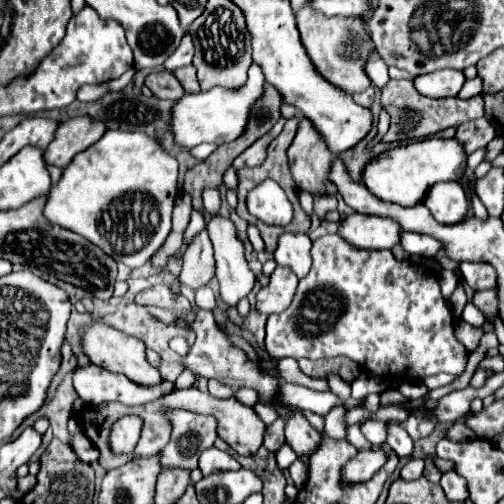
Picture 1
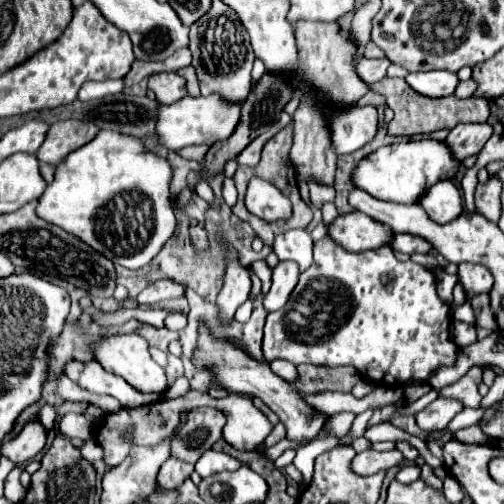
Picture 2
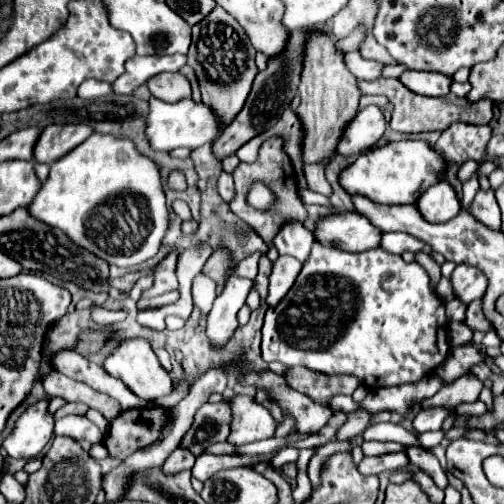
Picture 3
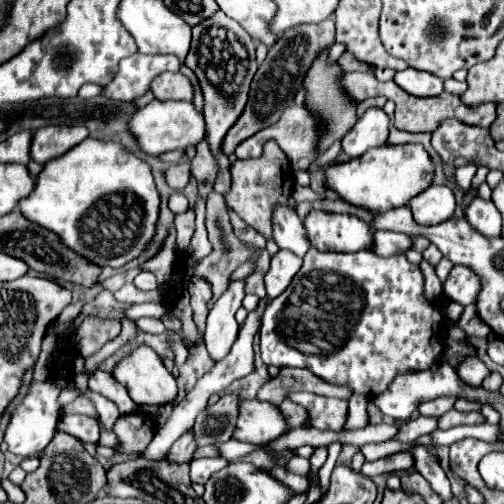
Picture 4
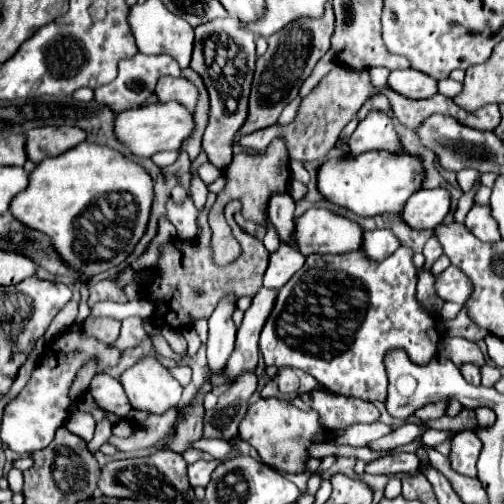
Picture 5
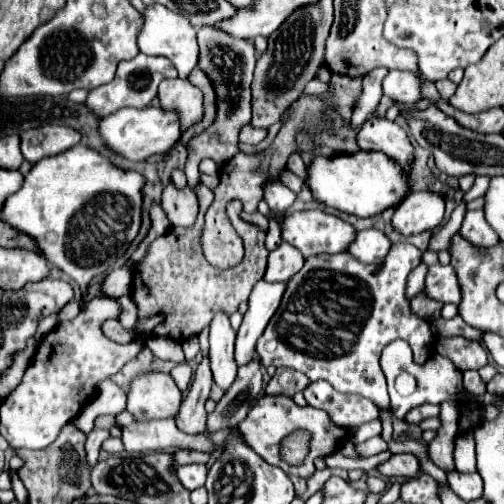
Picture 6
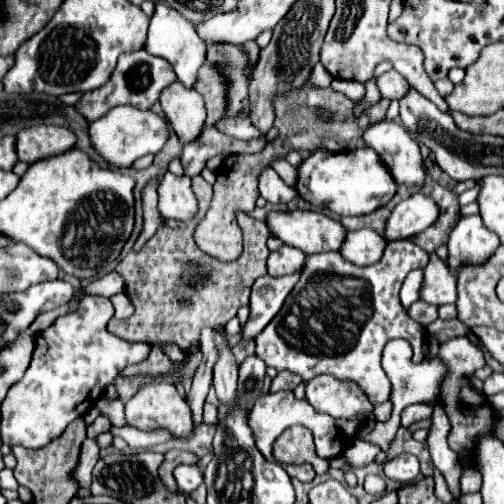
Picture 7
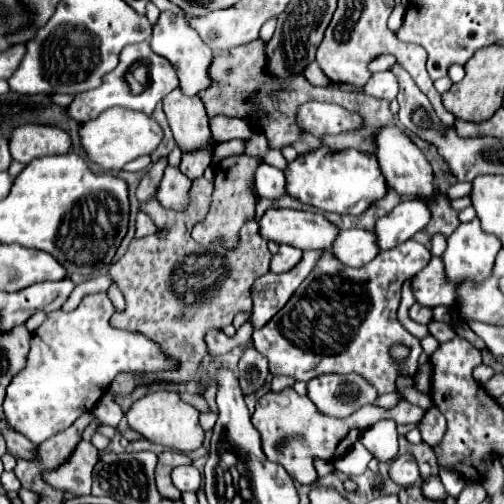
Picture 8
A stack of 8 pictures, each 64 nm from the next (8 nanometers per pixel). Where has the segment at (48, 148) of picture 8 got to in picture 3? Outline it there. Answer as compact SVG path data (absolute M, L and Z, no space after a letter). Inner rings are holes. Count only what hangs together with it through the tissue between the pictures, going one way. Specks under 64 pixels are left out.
M50 124L40 134L40 140L34 148L34 160L42 164L52 164L92 134L94 128L88 124Z

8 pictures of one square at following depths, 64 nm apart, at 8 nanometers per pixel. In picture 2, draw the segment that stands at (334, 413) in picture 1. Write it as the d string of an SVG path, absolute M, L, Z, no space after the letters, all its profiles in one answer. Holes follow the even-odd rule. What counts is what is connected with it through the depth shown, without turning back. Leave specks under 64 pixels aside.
M327 436L314 440L310 444L302 446L302 448L298 448L298 450L296 450L294 464L296 464L296 468L298 468L298 470L302 472L302 476L304 476L304 484L300 484L300 492L302 492L302 488L312 480L316 457L323 452L334 448L338 442L338 438Z

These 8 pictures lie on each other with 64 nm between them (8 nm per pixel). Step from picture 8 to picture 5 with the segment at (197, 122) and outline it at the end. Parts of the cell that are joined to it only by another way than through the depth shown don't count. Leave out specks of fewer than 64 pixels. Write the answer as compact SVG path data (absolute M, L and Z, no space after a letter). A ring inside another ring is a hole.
M162 76L162 78L158 80L158 84L156 84L154 94L158 96L160 102L176 100L176 102L184 104L190 112L194 112L194 106L196 106L196 100L198 100L196 88L194 88L184 76L178 76L178 78Z

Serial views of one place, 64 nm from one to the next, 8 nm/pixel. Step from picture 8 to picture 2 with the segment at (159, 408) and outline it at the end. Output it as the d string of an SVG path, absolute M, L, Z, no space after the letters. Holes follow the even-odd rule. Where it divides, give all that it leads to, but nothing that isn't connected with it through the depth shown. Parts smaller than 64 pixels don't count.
M114 334L114 336L100 338L94 346L94 360L100 362L108 372L122 376L128 384L132 384L140 392L158 392L158 394L162 394L164 390L168 390L164 368L160 368L150 358L148 342L138 334Z

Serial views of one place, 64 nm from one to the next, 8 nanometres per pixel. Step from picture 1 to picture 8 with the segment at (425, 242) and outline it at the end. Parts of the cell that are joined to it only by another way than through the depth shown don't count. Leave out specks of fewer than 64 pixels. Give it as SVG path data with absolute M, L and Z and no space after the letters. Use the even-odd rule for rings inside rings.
M342 230L332 246L334 256L352 268L360 268L380 254L376 248L376 234L368 230Z

